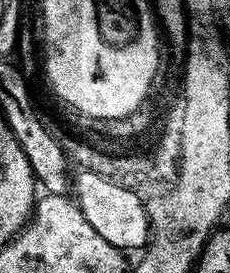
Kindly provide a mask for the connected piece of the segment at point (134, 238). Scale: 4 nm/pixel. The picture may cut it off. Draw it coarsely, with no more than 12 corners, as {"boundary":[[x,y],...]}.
{"boundary":[[78,171],[71,188],[99,238],[122,250],[151,239],[141,192]]}

